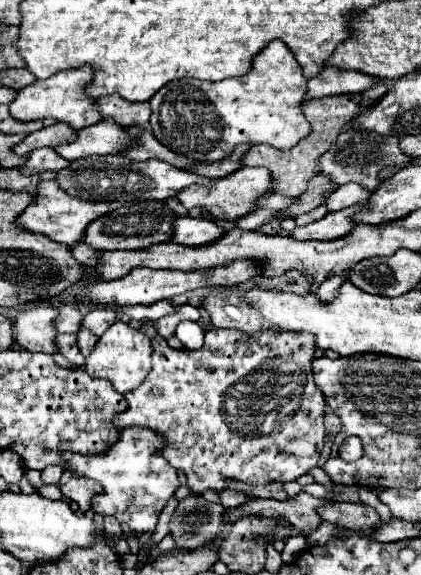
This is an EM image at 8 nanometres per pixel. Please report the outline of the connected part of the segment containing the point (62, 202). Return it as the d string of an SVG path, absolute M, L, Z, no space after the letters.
M40 181L38 183L38 191L34 195L34 201L20 213L20 217L16 219L16 225L20 225L26 231L32 233L42 233L48 235L50 239L64 243L64 245L72 245L82 241L84 237L84 229L90 221L94 221L96 217L117 209L122 205L119 202L91 202L80 201L78 197L70 197L68 193L64 193L56 181Z

